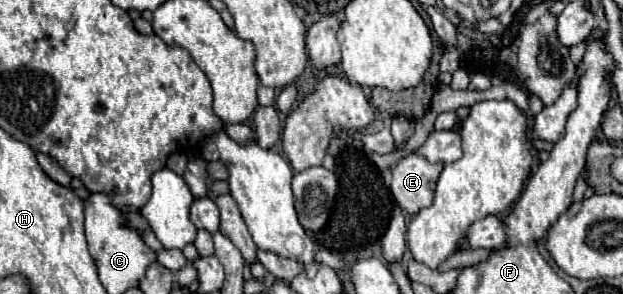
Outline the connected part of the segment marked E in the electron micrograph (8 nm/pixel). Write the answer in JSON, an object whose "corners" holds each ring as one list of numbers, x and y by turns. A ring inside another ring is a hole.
{"corners":[[409,153,392,170,389,186,395,203,415,215,423,207,433,203,435,181,443,169,443,163,429,163,419,153]]}

